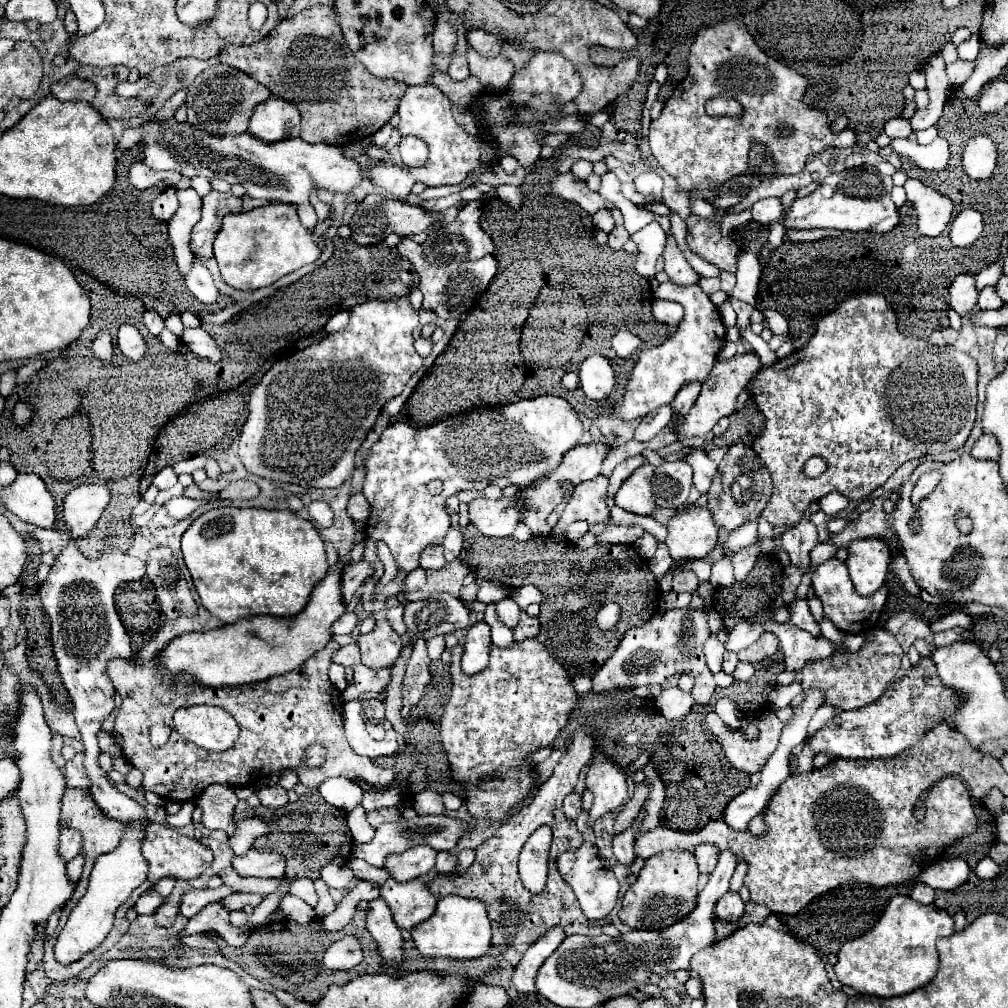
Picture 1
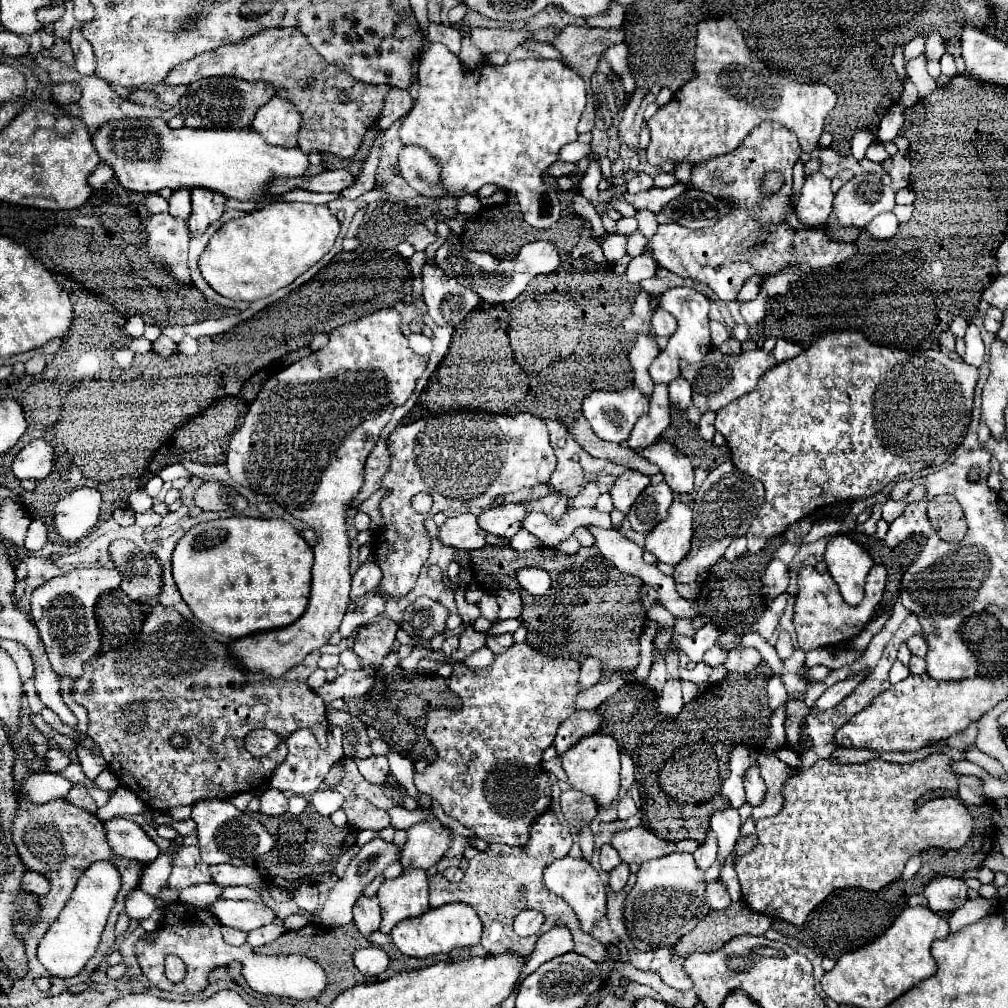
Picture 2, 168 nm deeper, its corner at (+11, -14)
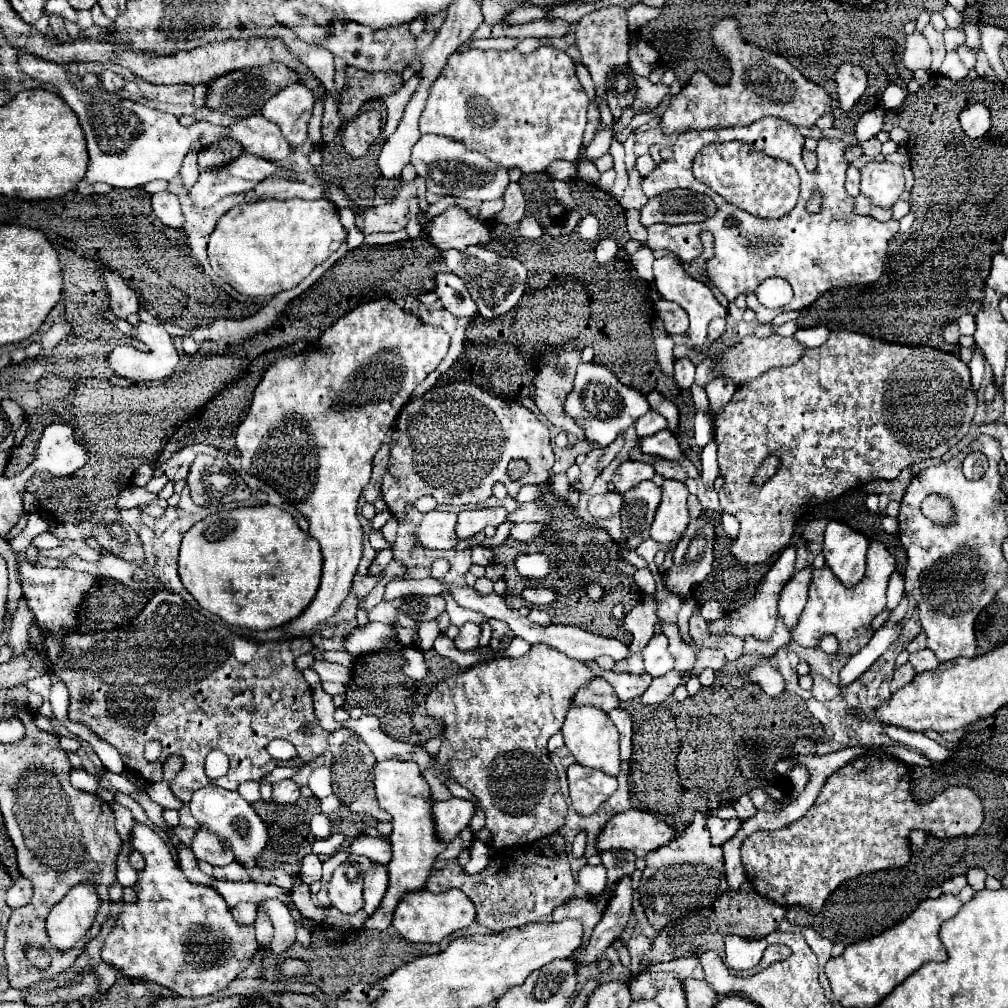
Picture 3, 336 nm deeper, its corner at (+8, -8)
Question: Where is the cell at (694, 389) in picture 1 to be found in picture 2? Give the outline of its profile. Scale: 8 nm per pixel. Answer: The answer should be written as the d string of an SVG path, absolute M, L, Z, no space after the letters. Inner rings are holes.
M677 378L669 384L669 404L677 410L687 410L691 404L691 386L685 378Z

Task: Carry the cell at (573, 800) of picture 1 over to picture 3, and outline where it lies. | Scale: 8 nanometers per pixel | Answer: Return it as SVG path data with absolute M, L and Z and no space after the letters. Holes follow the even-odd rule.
M570 764L566 774L570 784L570 800L582 816L596 812L596 808L618 788L618 780L614 776L582 764Z

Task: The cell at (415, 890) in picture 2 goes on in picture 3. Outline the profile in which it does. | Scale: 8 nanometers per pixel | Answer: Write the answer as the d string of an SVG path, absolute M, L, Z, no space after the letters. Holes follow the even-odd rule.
M388 758L384 762L378 762L374 768L374 786L376 786L376 796L378 804L382 810L392 814L392 826L394 832L390 836L392 844L392 860L388 864L388 874L390 874L390 884L386 890L384 900L380 902L380 908L368 920L364 922L364 928L368 930L384 930L392 924L392 914L396 904L406 892L420 890L424 888L432 864L436 856L446 848L446 844L436 836L436 824L434 824L434 814L432 814L432 796L430 788L414 760L398 760L398 758Z

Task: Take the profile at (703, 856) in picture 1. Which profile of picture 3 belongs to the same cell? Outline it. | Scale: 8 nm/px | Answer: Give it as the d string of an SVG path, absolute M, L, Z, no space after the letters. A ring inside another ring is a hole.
M708 816L708 830L712 836L712 844L724 844L740 830L740 826L742 826L742 822L738 818L722 820L718 816Z

